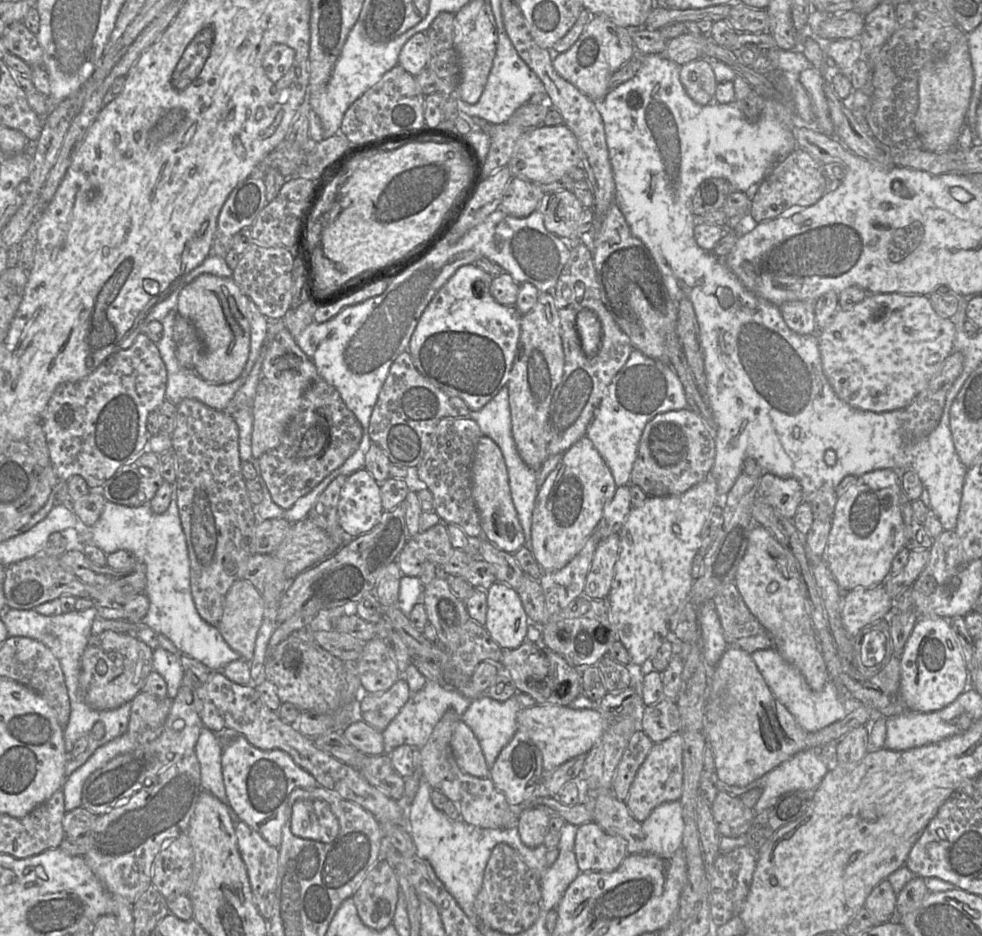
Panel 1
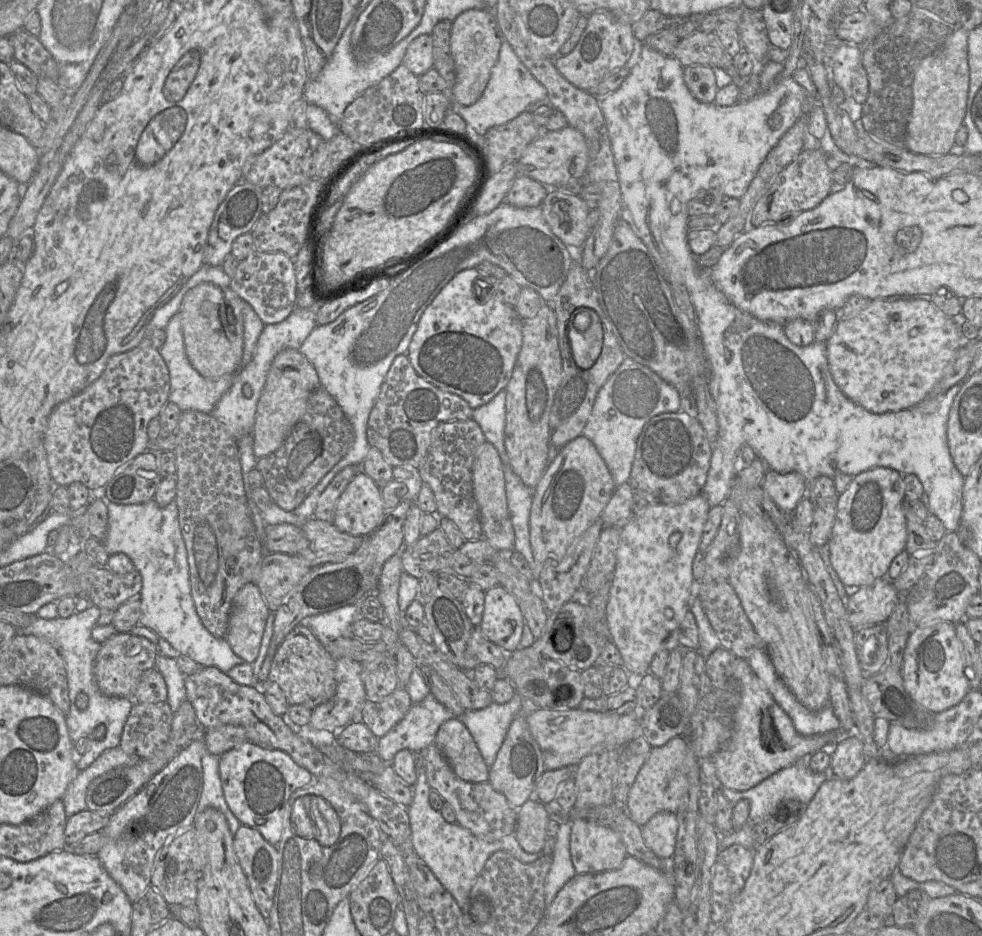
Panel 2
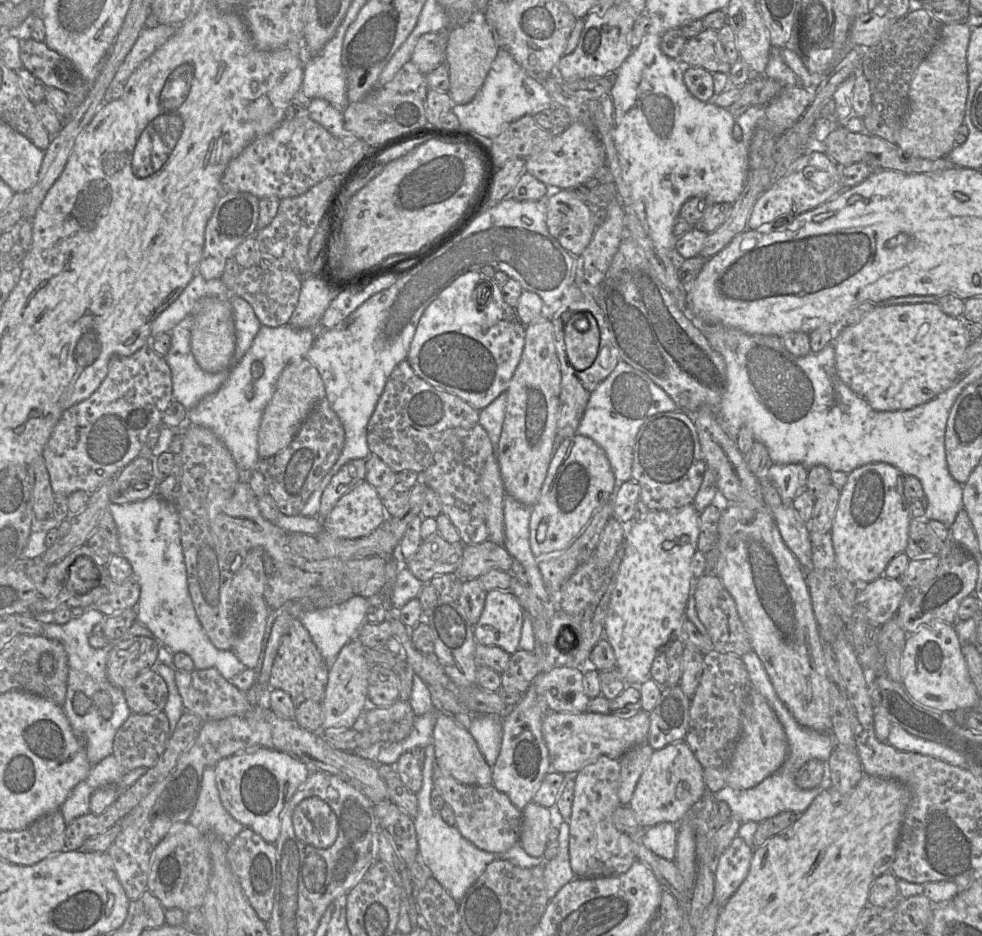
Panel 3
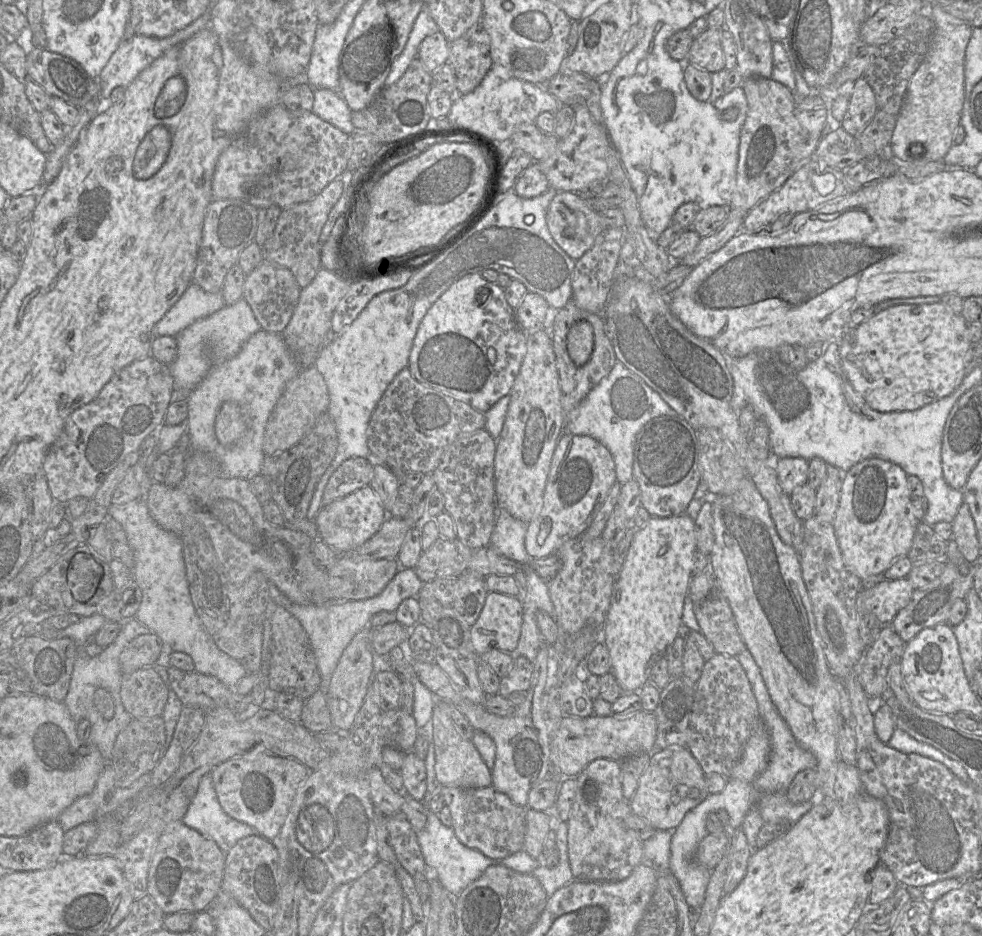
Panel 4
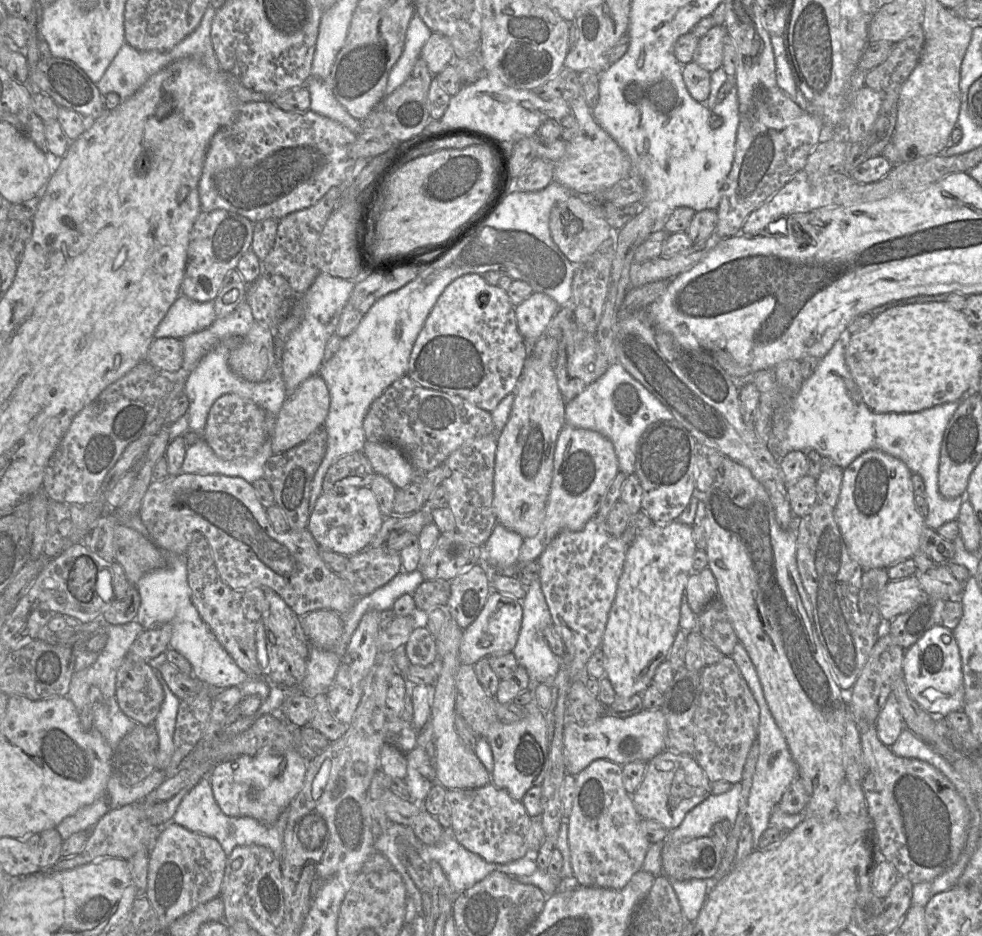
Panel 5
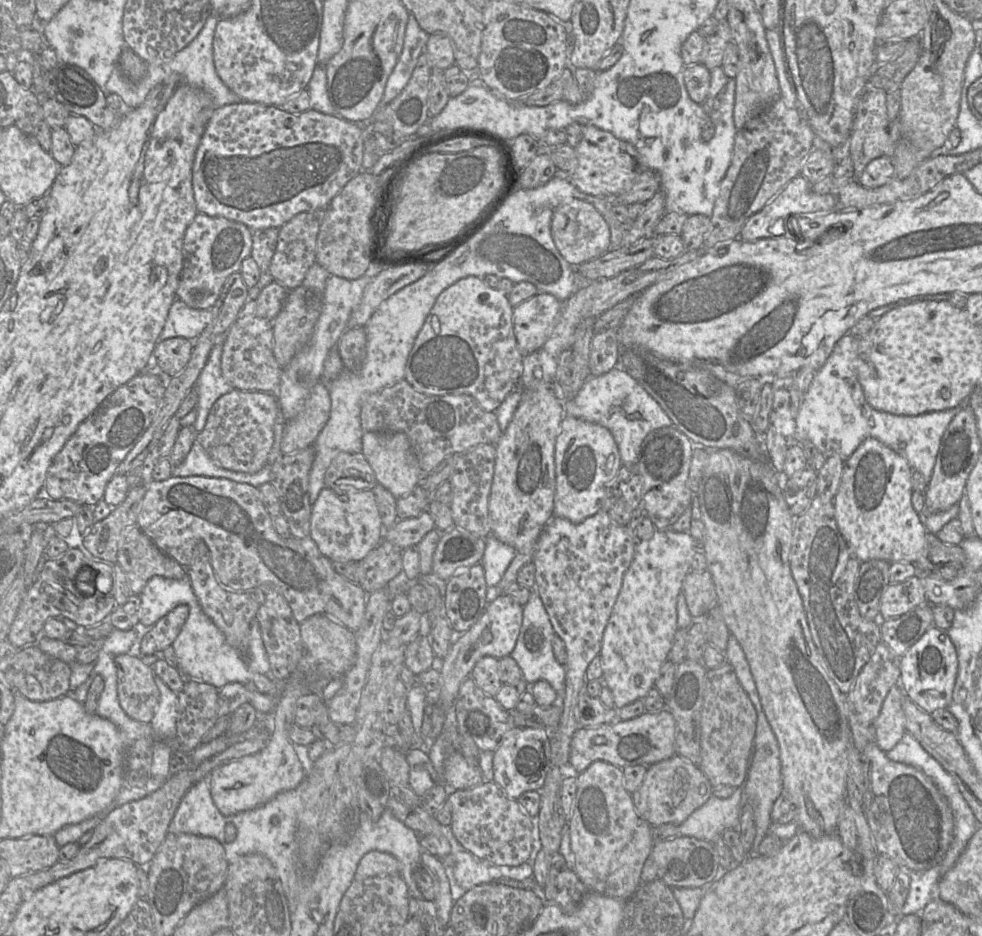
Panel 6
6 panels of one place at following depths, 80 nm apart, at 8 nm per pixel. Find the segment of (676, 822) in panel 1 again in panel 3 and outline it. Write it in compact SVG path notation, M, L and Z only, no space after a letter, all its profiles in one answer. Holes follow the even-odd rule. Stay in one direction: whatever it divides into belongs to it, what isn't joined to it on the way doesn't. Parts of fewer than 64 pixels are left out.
M661 823L643 832L642 843L657 856L673 861L676 855L678 826Z

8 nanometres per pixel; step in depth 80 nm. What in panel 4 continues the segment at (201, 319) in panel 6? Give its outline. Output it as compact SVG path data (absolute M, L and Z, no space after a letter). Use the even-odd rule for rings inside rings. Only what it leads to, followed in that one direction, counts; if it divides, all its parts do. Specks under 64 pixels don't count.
M190 283L177 302L153 328L153 339L159 336L175 337L195 321L205 318L225 306L221 290L207 292Z

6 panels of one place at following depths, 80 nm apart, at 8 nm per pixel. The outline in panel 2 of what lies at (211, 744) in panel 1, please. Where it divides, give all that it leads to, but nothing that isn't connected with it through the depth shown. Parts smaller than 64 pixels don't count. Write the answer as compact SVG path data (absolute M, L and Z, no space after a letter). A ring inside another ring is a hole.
M210 753L205 754L202 758L203 786L196 813L200 813L207 808L220 811L225 816L229 830L234 836L241 823L233 815L225 801L219 775L219 758Z

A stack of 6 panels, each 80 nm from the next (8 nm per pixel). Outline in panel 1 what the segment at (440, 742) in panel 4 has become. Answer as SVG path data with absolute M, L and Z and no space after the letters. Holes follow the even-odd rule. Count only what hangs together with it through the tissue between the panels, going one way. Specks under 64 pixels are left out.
M459 720L454 728L450 746L459 768L474 777L489 777L485 757L473 731Z

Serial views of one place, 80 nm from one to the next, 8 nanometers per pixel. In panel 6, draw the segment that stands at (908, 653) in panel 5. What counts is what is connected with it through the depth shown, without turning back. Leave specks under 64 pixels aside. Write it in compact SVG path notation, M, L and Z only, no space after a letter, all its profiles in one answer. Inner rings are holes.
M930 627L900 658L899 684L904 694L924 712L947 709L958 671L955 647L947 631Z

